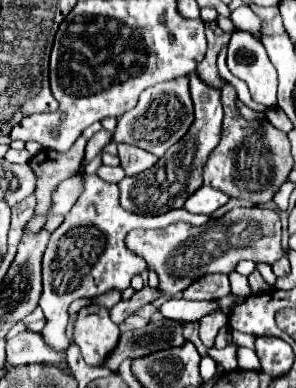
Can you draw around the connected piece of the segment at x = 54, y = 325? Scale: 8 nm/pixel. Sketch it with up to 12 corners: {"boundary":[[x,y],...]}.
{"boundary":[[119,186],[85,190],[43,256],[41,333],[67,351],[73,300],[125,290],[145,260],[135,228],[203,226],[185,208],[131,214]]}

